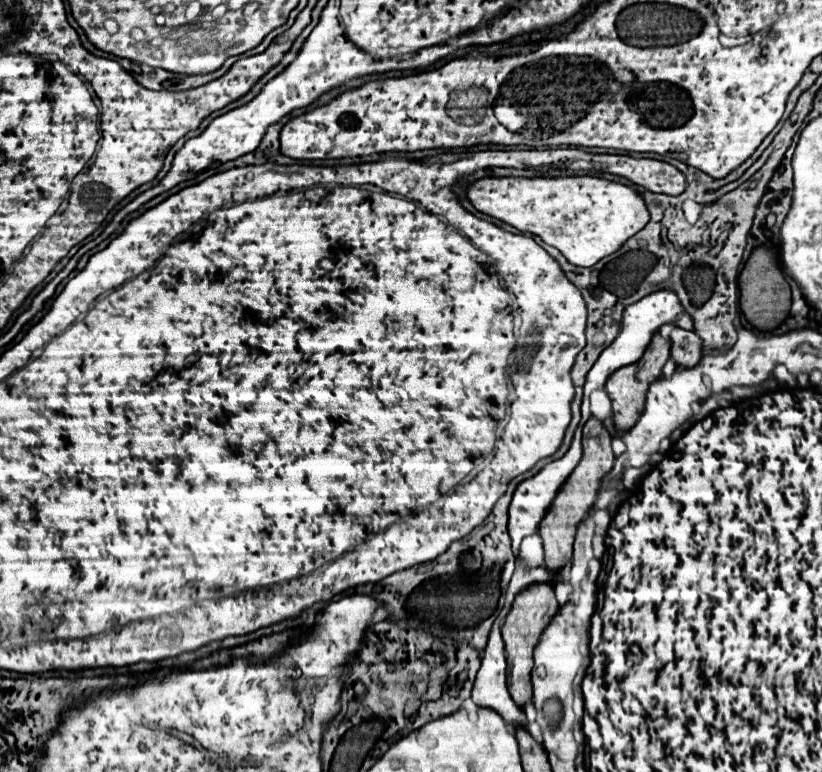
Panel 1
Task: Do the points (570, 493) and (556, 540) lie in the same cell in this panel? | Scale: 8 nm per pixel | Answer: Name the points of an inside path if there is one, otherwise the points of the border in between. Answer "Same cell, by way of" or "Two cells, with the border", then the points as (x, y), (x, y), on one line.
Same cell, by way of (562, 518)

